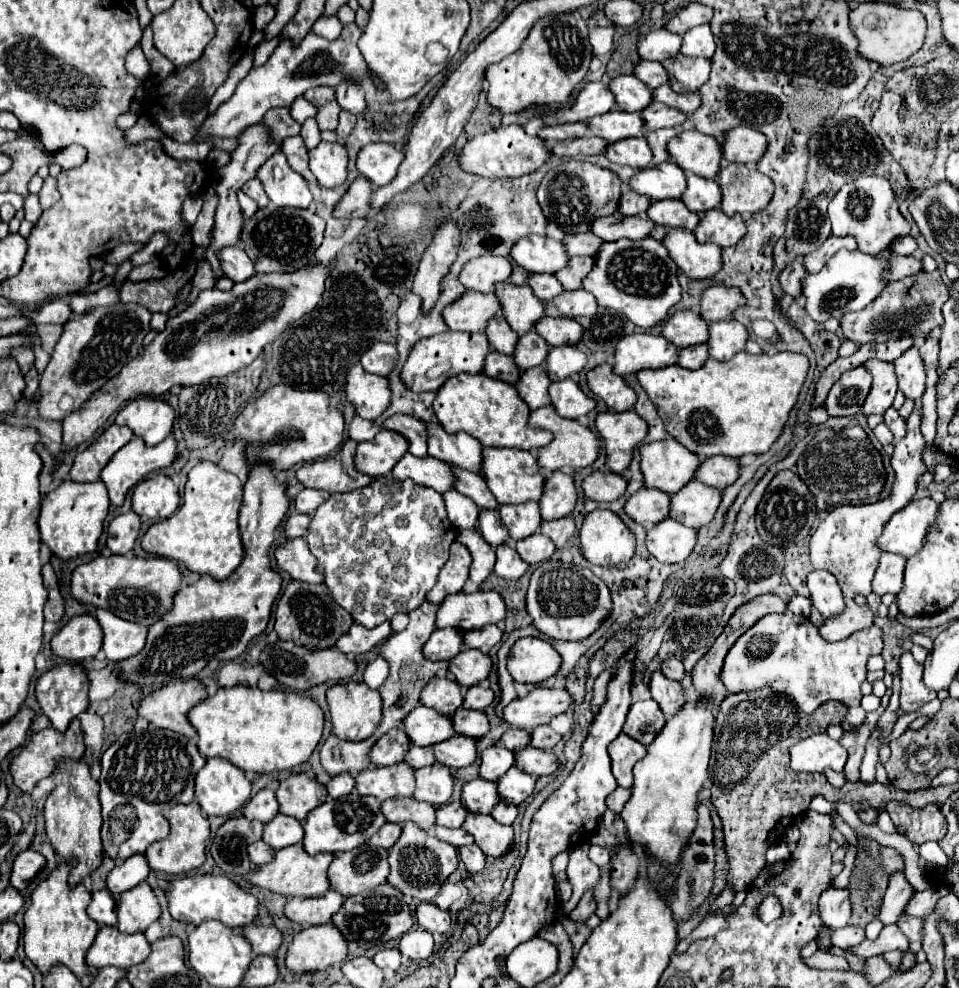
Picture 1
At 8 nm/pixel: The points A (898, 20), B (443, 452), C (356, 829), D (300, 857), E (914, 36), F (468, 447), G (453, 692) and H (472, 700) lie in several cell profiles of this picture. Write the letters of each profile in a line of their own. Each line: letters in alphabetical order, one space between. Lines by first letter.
A E
B F
C
D
G
H

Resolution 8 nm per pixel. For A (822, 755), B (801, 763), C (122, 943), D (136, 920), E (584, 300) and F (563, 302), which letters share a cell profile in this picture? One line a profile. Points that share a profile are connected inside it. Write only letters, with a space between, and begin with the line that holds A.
A B
C
D
E F

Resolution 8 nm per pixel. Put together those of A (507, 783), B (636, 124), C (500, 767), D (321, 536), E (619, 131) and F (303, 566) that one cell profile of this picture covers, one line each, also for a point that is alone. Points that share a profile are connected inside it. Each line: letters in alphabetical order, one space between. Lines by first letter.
A
B E
C
D
F

